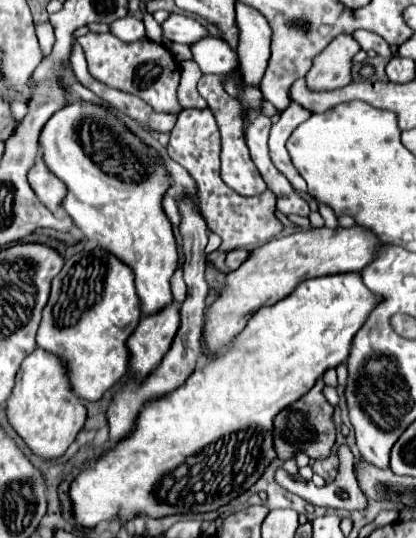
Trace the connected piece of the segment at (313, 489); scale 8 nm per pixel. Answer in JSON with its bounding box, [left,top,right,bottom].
[274,445,368,511]

